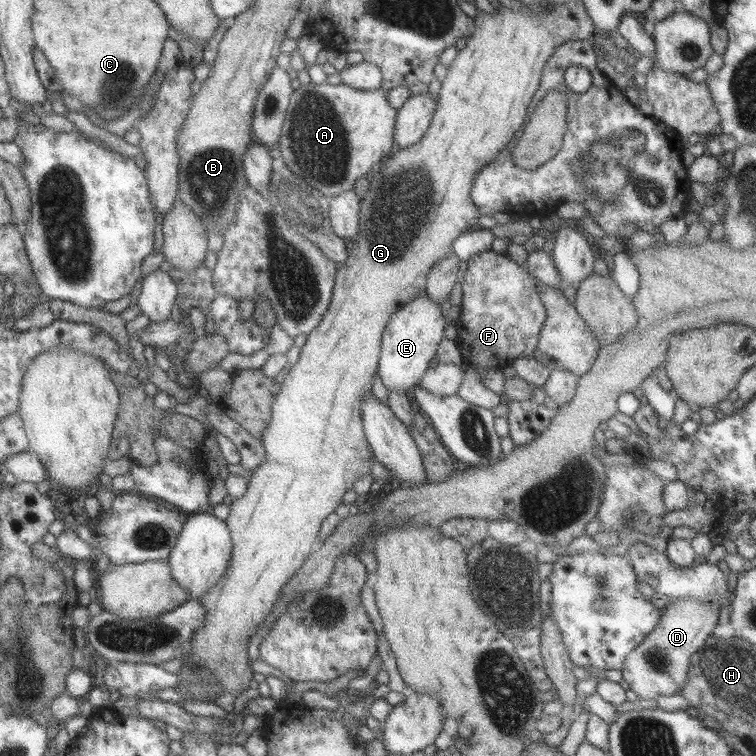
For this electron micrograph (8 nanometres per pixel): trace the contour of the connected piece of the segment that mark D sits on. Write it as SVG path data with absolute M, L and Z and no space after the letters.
M675 599L667 603L655 628L643 643L636 647L623 662L622 680L639 699L656 700L661 696L678 694L685 683L690 657L702 648L707 636L718 622L719 603Z

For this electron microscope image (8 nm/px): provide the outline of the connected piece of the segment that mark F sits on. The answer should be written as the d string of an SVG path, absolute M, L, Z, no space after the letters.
M492 250L479 252L471 255L470 260L462 262L462 269L462 299L460 313L454 324L457 331L455 343L461 352L463 364L471 366L480 382L487 370L502 369L512 360L532 356L546 314L537 294L535 278L511 261L506 254Z

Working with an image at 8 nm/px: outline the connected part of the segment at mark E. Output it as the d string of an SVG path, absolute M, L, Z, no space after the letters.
M422 293L409 304L402 304L387 321L381 339L380 355L376 368L377 376L387 392L407 392L416 386L428 369L439 341L444 338L448 321L441 315L439 304L431 302Z

